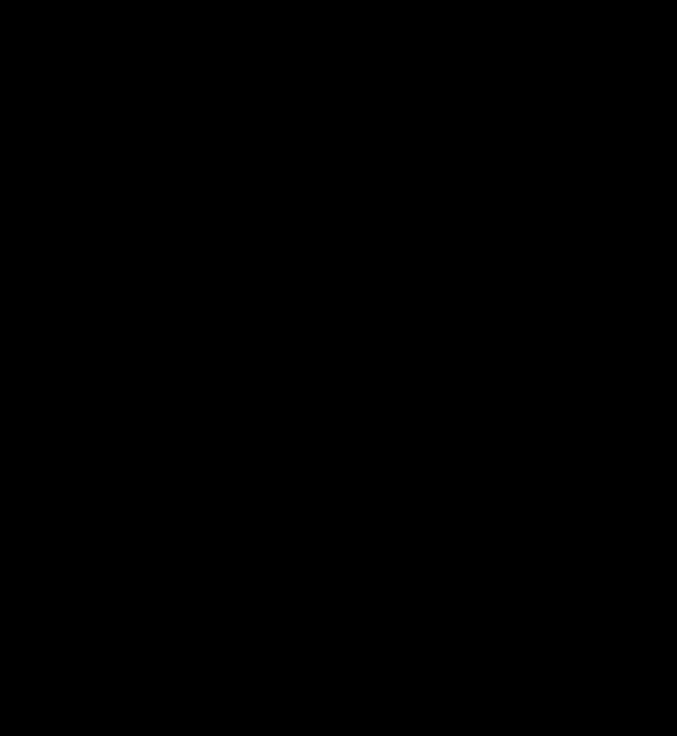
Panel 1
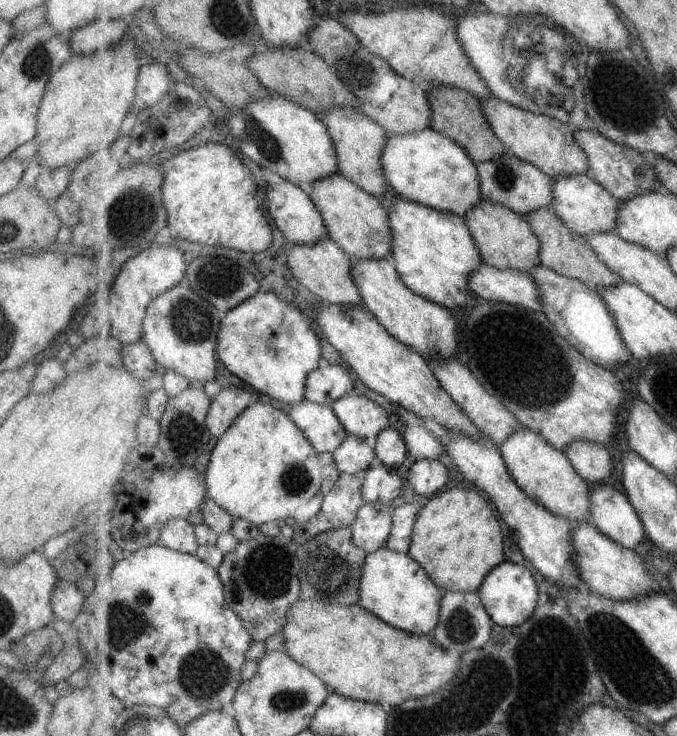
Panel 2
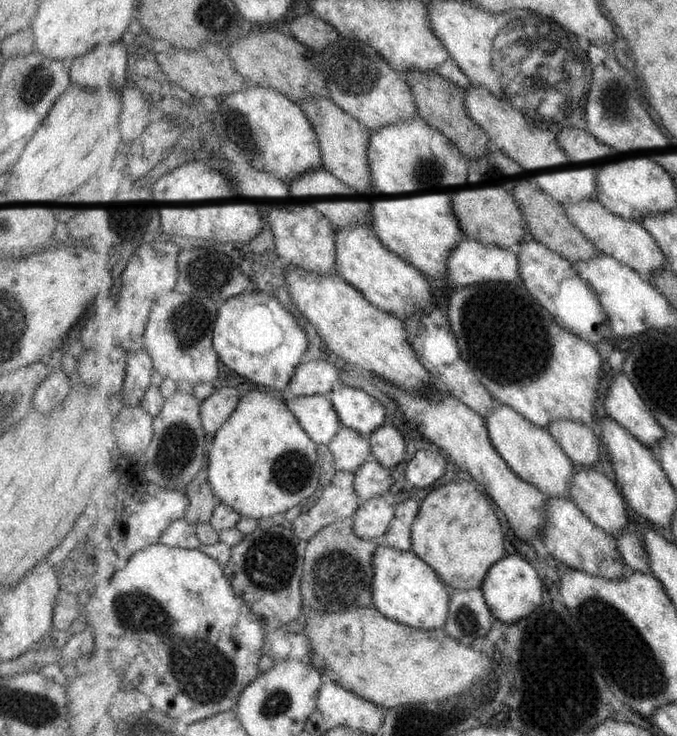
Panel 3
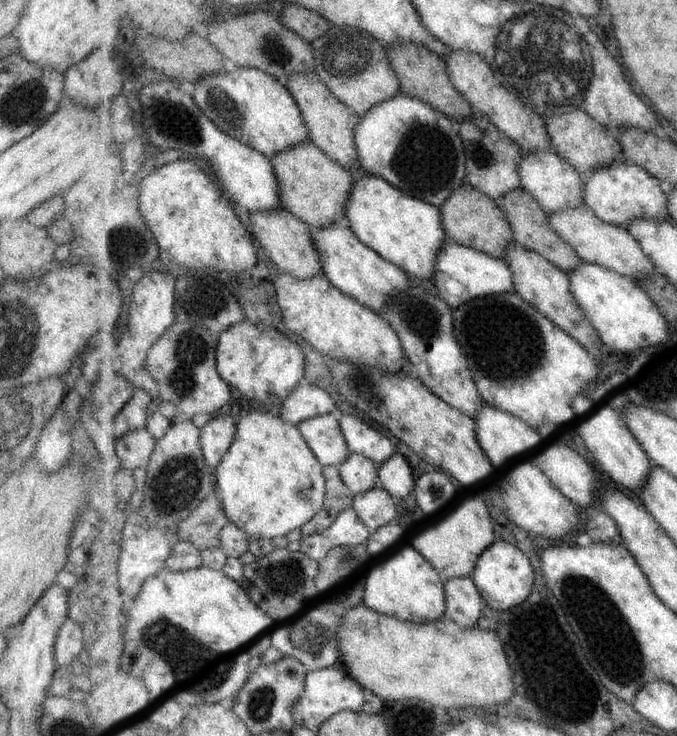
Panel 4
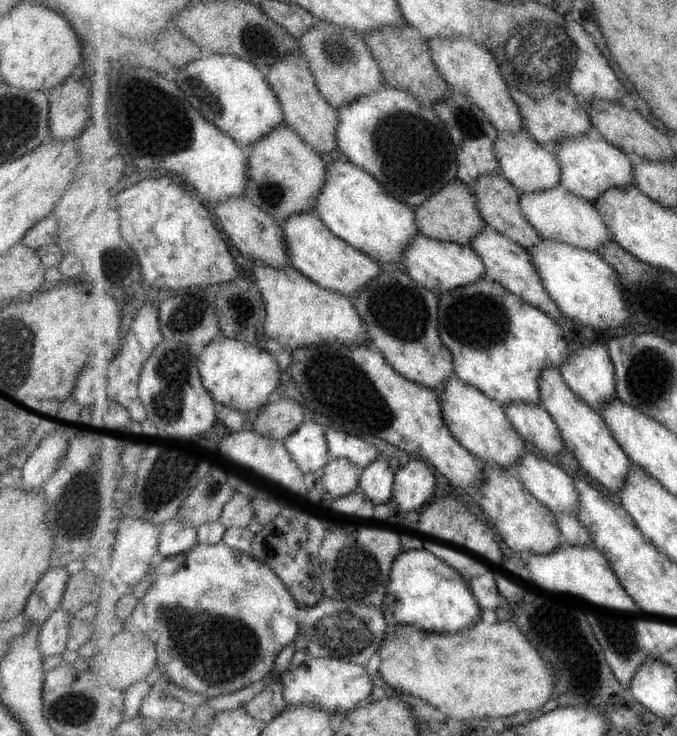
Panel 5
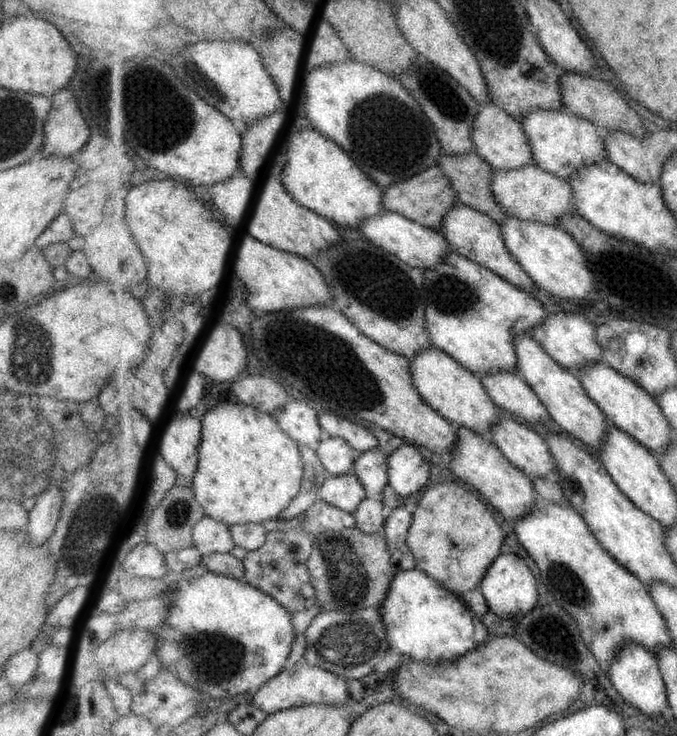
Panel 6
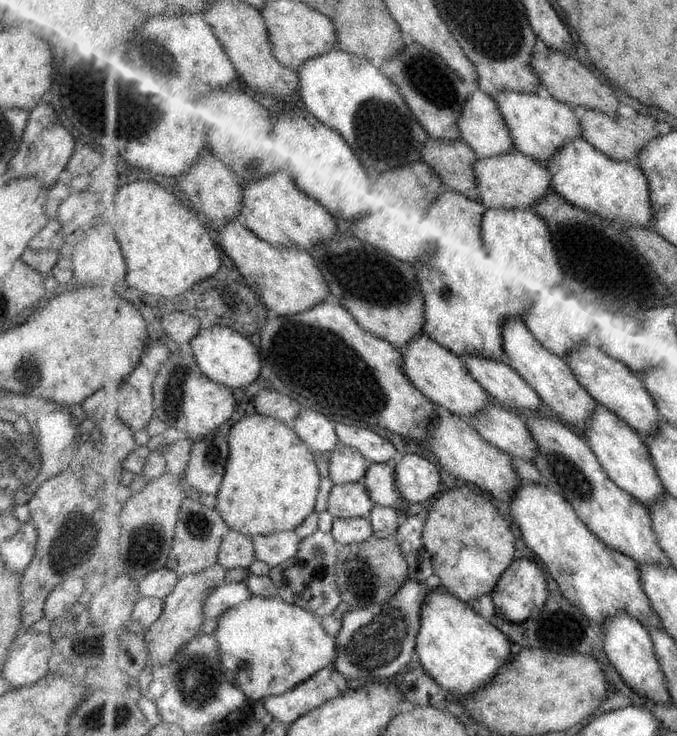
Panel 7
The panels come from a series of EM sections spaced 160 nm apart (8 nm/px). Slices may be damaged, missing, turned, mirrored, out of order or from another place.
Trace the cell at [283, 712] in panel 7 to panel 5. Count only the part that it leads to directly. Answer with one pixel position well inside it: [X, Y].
[334, 685]

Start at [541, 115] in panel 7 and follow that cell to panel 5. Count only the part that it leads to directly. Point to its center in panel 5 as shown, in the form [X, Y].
[592, 166]

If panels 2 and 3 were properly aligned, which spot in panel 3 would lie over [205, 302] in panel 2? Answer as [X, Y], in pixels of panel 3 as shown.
[204, 288]

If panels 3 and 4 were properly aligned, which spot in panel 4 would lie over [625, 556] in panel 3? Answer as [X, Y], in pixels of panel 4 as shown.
[617, 548]

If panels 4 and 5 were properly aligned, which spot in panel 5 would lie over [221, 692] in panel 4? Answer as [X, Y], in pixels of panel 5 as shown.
[234, 691]

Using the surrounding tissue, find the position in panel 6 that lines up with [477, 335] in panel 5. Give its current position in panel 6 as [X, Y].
[474, 324]

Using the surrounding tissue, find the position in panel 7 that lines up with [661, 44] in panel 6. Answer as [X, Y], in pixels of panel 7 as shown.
[661, 42]

